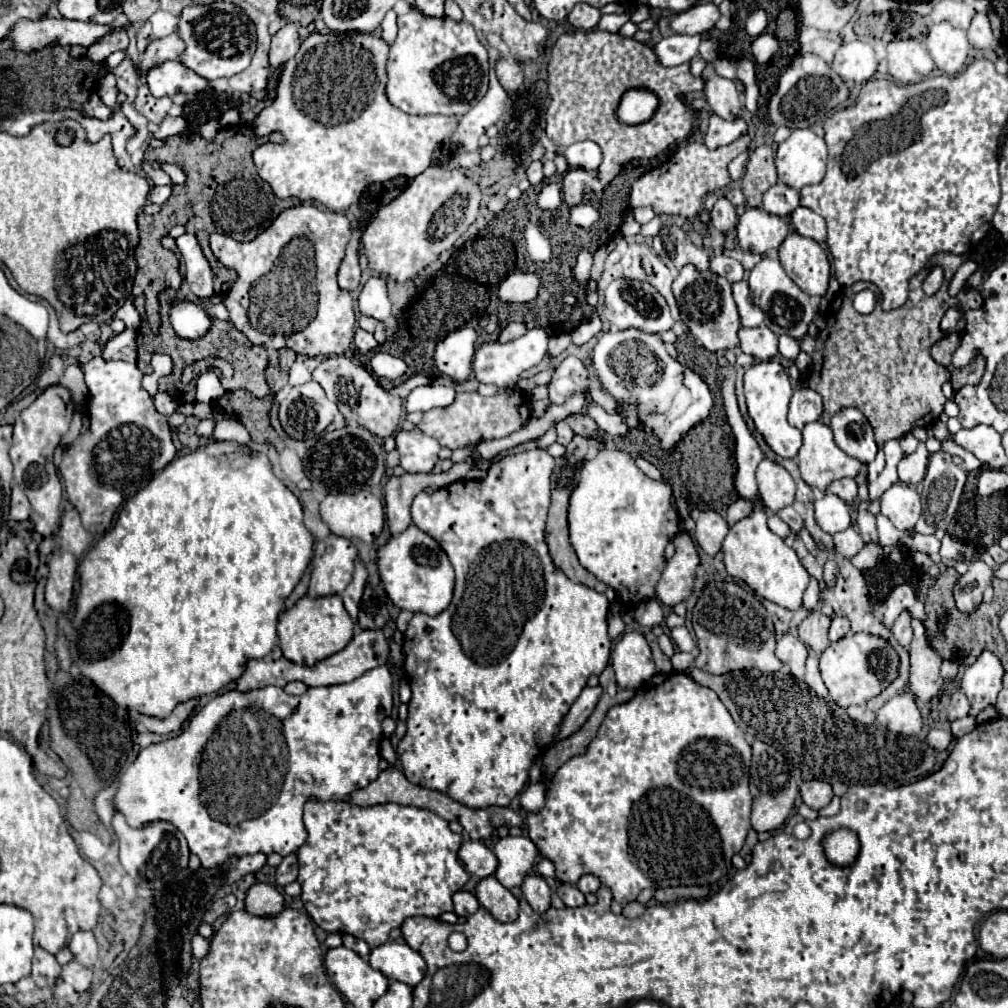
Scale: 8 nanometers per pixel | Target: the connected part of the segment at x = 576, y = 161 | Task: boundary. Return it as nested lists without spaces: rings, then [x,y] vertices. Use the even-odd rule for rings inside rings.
[[[591,140],[571,144],[569,148],[563,150],[563,156],[567,158],[571,168],[583,168],[583,170],[597,170],[603,160],[601,148]]]

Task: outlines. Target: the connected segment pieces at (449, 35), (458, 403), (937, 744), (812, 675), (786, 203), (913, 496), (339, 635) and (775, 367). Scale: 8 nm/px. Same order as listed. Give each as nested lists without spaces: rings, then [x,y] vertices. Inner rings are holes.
[[[411,8],[407,14],[397,18],[399,36],[391,44],[389,62],[387,62],[387,96],[391,104],[401,108],[407,114],[447,114],[447,116],[463,116],[469,112],[489,88],[489,56],[487,48],[479,42],[475,30],[467,22],[457,22],[447,16],[429,18],[423,16],[417,8]]]
[[[457,394],[455,402],[445,408],[433,408],[423,414],[419,422],[419,430],[433,436],[441,446],[451,450],[477,444],[483,440],[503,438],[511,432],[517,432],[529,420],[529,404],[523,394],[497,394],[497,396],[481,396],[481,394]]]
[[[929,730],[925,742],[927,742],[933,750],[941,752],[941,750],[947,750],[947,746],[951,744],[951,738],[953,738],[951,732],[945,732],[945,730]]]
[[[811,654],[807,660],[807,672],[805,672],[805,682],[809,688],[813,688],[817,692],[817,696],[827,698],[827,686],[823,684],[821,672],[819,672],[819,658],[817,654]]]
[[[777,182],[763,194],[763,210],[775,216],[789,216],[799,206],[799,190]]]
[[[897,482],[891,488],[887,488],[879,502],[881,514],[889,518],[899,530],[913,528],[921,518],[921,498],[911,486],[903,482]]]
[[[303,596],[297,600],[297,604],[289,610],[283,610],[279,614],[277,622],[277,634],[279,634],[279,646],[283,650],[283,656],[295,664],[315,664],[339,650],[343,650],[349,640],[353,638],[353,620],[349,618],[343,602],[339,596],[327,596],[327,598],[309,598]]]
[[[779,360],[755,362],[745,372],[745,398],[747,398],[749,416],[753,418],[755,428],[763,434],[765,442],[773,448],[773,452],[783,458],[795,458],[801,448],[801,432],[787,422],[791,394],[793,394],[793,388],[789,382],[789,374]]]

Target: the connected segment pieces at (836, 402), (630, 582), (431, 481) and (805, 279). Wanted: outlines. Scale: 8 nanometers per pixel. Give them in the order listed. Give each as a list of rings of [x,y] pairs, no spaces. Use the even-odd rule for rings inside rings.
[[[939,252],[931,266],[943,266],[945,282],[937,294],[927,296],[921,290],[925,272],[909,280],[909,298],[899,310],[885,312],[881,308],[879,288],[873,282],[855,282],[853,286],[843,288],[829,310],[825,312],[827,326],[815,336],[805,336],[801,340],[801,350],[813,358],[813,368],[809,372],[809,386],[823,396],[823,422],[829,424],[833,414],[855,406],[871,422],[875,430],[875,440],[883,446],[887,440],[901,438],[917,426],[931,426],[947,398],[941,392],[941,386],[949,382],[949,372],[931,358],[931,346],[939,342],[945,334],[939,330],[939,322],[947,308],[963,304],[965,310],[979,308],[983,296],[975,288],[963,288],[957,296],[949,296],[949,280],[953,280],[957,268],[969,256],[955,256],[949,252]],[[859,290],[873,290],[877,294],[877,306],[871,314],[859,314],[853,308],[853,296]]]
[[[603,448],[593,460],[581,466],[579,482],[569,500],[569,540],[583,568],[597,580],[611,586],[625,610],[633,610],[643,600],[655,598],[655,586],[665,568],[665,546],[679,532],[679,514],[671,504],[673,490],[667,480],[653,480],[639,470],[627,452]]]
[[[467,462],[453,464],[449,472],[431,472],[431,474],[403,474],[403,476],[393,476],[385,484],[385,514],[387,514],[387,526],[391,536],[401,534],[411,526],[411,502],[413,498],[423,492],[427,486],[443,488],[449,486],[451,482],[463,480],[467,472],[473,466]]]
[[[789,234],[779,246],[781,266],[787,276],[809,296],[823,296],[831,278],[827,252],[821,244],[801,234]]]

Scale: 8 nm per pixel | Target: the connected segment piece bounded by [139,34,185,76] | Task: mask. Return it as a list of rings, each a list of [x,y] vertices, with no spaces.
[[[171,34],[171,36],[161,38],[161,40],[153,40],[147,46],[147,50],[143,52],[143,58],[139,62],[139,74],[145,76],[145,72],[151,66],[159,66],[167,60],[177,60],[183,54],[183,50],[185,50],[183,40],[177,34]]]

